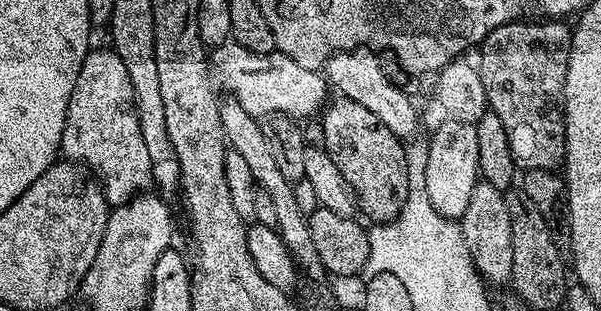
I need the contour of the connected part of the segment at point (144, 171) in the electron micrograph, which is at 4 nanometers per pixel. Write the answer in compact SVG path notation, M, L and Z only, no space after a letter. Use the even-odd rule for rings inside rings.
M90 48L83 59L83 67L79 67L79 79L75 79L75 87L69 96L67 119L63 123L61 136L61 153L70 162L82 161L90 169L92 176L99 182L110 206L116 207L138 196L146 184L152 182L151 155L147 155L147 143L143 143L143 131L139 131L139 115L133 102L131 79L127 76L127 67L123 67L123 59L111 48Z

